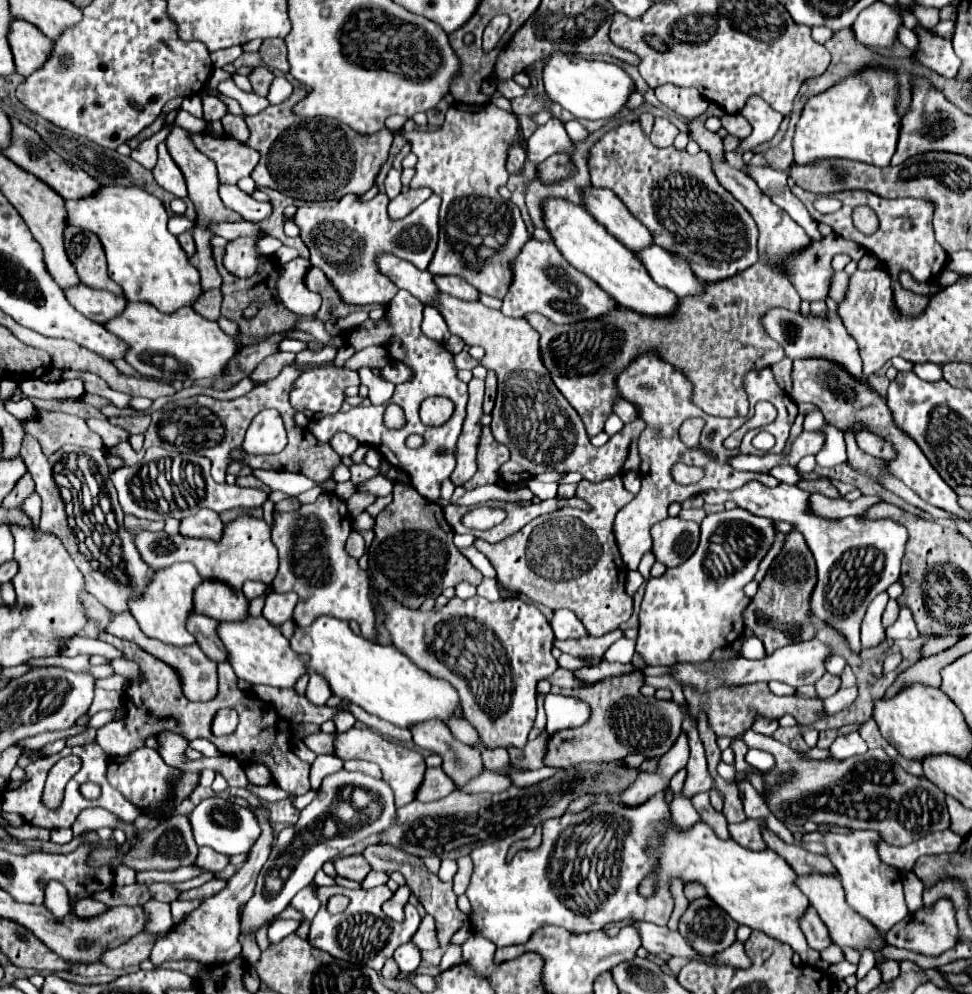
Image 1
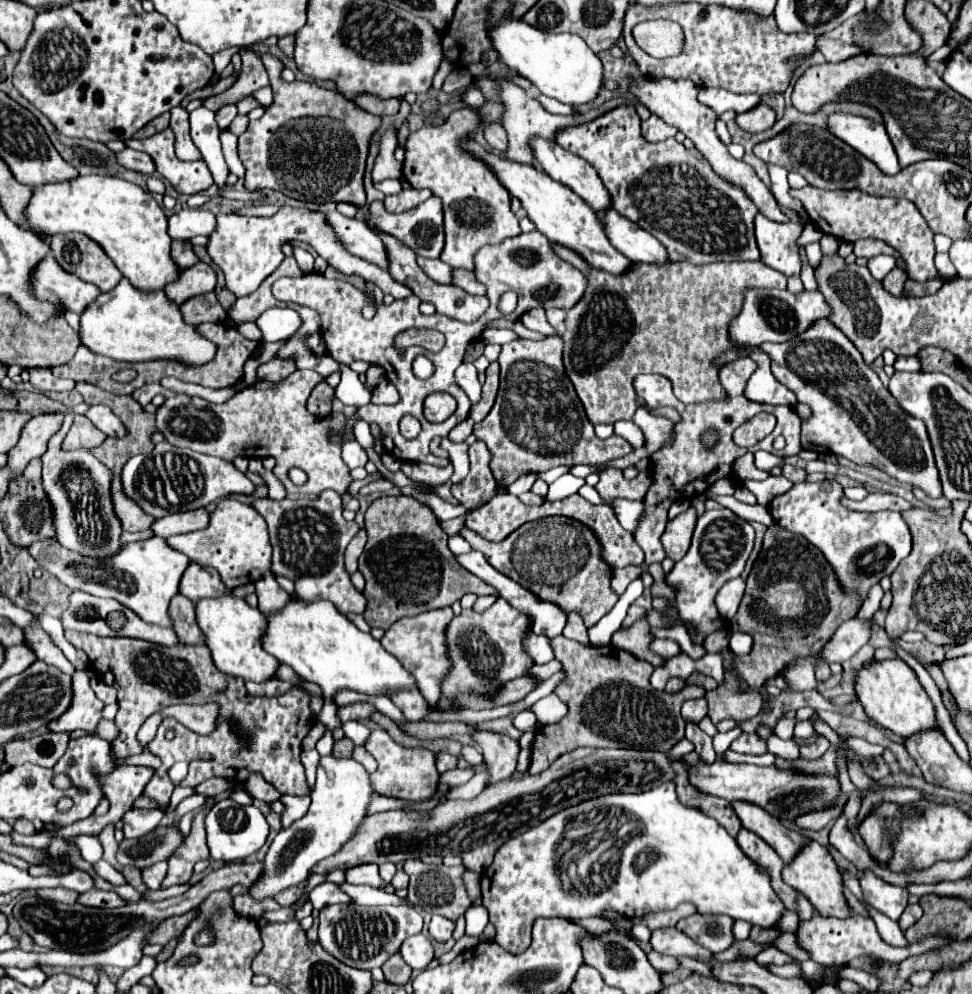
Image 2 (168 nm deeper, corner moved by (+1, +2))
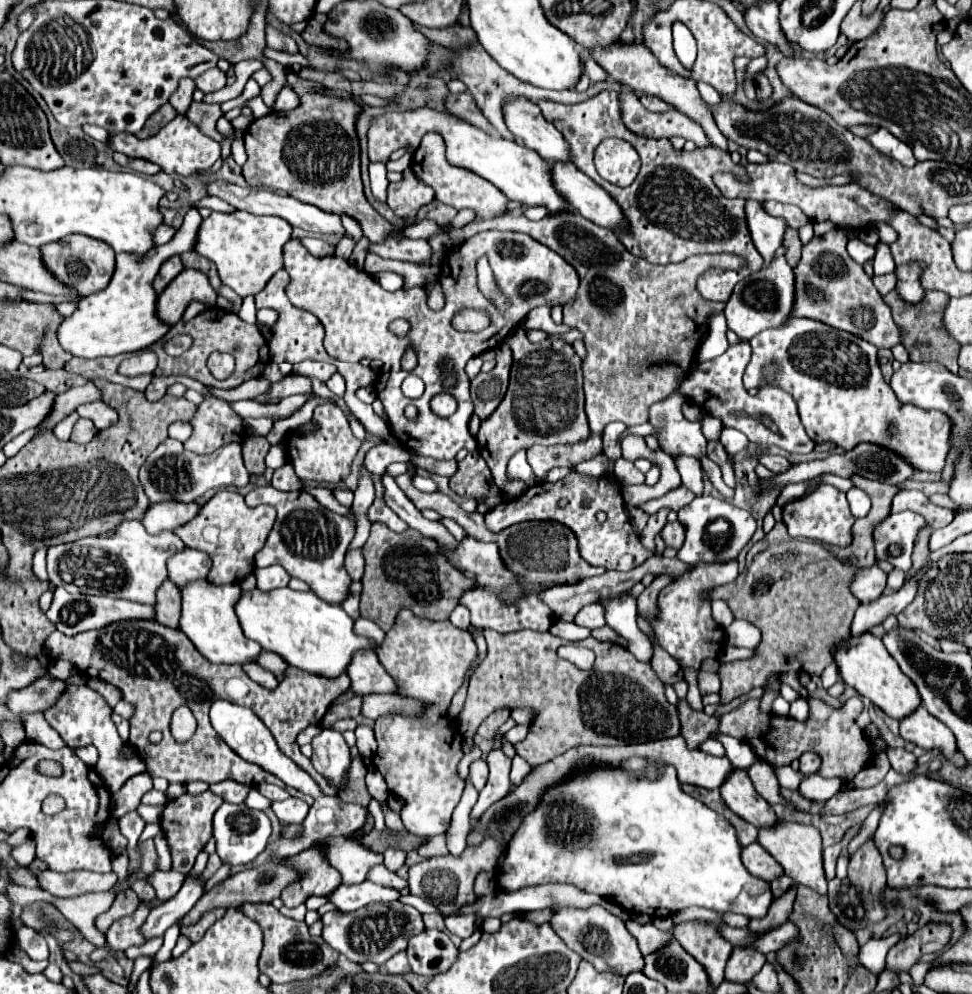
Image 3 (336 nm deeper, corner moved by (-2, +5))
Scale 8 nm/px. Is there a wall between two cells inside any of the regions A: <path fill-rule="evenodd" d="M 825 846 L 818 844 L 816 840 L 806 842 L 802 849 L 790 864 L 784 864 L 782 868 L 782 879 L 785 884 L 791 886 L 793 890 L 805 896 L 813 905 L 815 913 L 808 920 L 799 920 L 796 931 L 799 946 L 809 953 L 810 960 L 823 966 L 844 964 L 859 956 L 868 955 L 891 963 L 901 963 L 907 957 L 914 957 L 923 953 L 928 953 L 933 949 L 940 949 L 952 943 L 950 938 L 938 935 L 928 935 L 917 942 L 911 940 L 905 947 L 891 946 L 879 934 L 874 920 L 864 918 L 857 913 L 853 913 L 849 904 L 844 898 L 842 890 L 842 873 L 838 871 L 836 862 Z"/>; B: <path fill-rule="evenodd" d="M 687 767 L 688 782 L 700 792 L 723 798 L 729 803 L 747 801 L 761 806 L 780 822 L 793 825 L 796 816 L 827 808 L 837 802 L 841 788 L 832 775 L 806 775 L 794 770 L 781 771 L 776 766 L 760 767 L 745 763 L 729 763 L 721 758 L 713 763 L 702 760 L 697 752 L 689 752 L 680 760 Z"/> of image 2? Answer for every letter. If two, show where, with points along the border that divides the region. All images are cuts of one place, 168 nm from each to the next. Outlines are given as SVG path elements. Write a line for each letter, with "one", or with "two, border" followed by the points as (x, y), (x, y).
A: two, border (815, 912), (835, 917), (848, 917), (852, 912)
B: one

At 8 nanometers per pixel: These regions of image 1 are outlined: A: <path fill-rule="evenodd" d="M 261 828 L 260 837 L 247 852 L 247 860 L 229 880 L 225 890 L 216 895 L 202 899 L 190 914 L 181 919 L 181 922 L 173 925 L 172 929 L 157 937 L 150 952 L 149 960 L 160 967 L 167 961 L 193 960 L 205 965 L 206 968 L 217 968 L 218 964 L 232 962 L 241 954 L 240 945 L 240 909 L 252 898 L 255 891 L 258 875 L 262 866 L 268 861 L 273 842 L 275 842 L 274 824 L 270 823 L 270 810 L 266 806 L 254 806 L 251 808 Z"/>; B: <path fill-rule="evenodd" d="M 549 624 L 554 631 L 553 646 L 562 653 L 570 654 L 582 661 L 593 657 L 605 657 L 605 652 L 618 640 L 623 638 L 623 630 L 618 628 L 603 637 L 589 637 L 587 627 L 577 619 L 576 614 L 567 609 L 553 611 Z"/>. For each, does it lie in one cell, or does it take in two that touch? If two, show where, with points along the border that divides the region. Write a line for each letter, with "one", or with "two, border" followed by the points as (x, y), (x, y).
A: one
B: two, border (588, 637), (566, 640), (555, 639)

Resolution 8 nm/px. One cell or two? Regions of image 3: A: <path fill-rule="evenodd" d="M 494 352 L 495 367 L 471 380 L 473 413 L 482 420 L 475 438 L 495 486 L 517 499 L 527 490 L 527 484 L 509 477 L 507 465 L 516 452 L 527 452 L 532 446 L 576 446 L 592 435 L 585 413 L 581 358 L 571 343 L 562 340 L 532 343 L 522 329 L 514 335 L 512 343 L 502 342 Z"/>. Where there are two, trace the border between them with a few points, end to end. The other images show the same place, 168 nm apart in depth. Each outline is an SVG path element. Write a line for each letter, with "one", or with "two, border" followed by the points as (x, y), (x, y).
A: two, border (508, 343), (512, 361), (506, 390), (497, 407), (482, 420)

